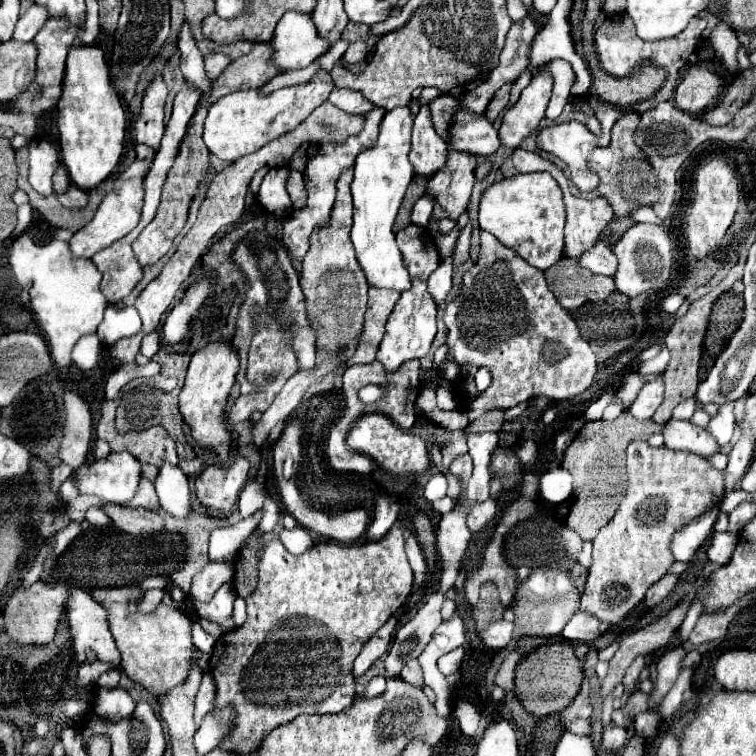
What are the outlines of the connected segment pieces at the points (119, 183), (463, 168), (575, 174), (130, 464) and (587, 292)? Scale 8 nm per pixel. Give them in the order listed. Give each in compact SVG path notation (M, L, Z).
M136 158L122 174L116 176L114 188L104 196L92 222L86 224L82 230L78 230L74 238L70 240L70 250L74 256L92 258L98 250L110 246L118 238L124 238L128 232L132 232L138 226L140 214L142 214L142 202L144 202L144 178L150 172L150 168L152 168L152 162Z
M448 144L448 162L440 174L434 174L428 182L428 190L436 194L438 204L448 212L450 220L458 220L458 216L468 208L468 200L474 186L474 168L476 156L452 150Z
M614 108L610 112L604 112L604 116L608 114L609 119L602 122L601 137L594 136L584 124L572 120L572 122L564 122L564 124L556 124L556 126L542 128L540 134L538 134L538 138L536 138L536 144L538 144L540 150L544 150L544 152L548 152L548 154L554 154L556 158L560 158L560 160L570 168L570 172L572 172L572 182L574 182L582 192L592 192L592 190L596 190L596 186L598 186L598 174L588 168L586 156L588 156L588 152L590 152L592 148L606 147L610 144L612 130L611 117L614 113Z
M128 452L110 454L108 460L82 464L76 472L80 494L94 494L112 504L130 502L142 478L142 464Z
M562 258L556 266L550 266L546 270L546 282L560 306L570 312L578 310L586 302L606 300L616 290L612 278L592 274L570 258Z

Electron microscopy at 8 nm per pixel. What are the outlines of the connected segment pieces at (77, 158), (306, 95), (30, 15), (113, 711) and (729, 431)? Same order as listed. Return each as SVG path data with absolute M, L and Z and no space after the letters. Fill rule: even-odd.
M76 42L66 60L64 88L58 102L58 130L62 162L70 180L82 188L92 190L108 180L124 154L126 140L126 112L118 92L112 86L110 68L100 48L90 48Z
M320 70L310 82L281 88L266 96L260 95L258 89L232 92L208 108L204 122L204 144L216 158L236 162L240 156L252 154L270 140L294 130L328 98L332 88L334 82L330 74Z
M32 4L18 20L16 30L14 30L14 40L18 42L30 42L38 30L44 26L44 22L48 20L48 10L44 10L42 6Z
M116 686L116 688L100 688L96 692L94 712L100 714L100 716L106 716L110 720L128 718L134 712L134 700L120 686Z
M738 400L726 402L720 406L720 414L714 416L708 424L708 432L718 440L720 446L731 441L735 428L734 408Z

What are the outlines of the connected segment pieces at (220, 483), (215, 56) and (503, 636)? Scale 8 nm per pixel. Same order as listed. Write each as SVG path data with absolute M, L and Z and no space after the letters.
M238 458L230 466L208 466L196 478L196 496L206 508L230 512L248 480L250 464Z
M212 52L204 58L204 62L206 62L206 66L204 66L206 68L206 78L208 78L208 82L214 82L220 76L220 72L226 70L226 66L230 64L230 58L222 52Z
M496 620L484 632L480 632L482 644L486 648L490 648L490 650L502 650L512 640L512 630L514 630L514 624L512 622Z

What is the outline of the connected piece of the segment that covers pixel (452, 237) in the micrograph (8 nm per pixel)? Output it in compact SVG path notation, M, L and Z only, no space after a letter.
M456 226L450 234L442 234L442 236L436 240L436 246L438 246L440 258L446 258L446 256L452 254L452 250L454 250L454 242L458 240L458 234L460 234L460 228Z

